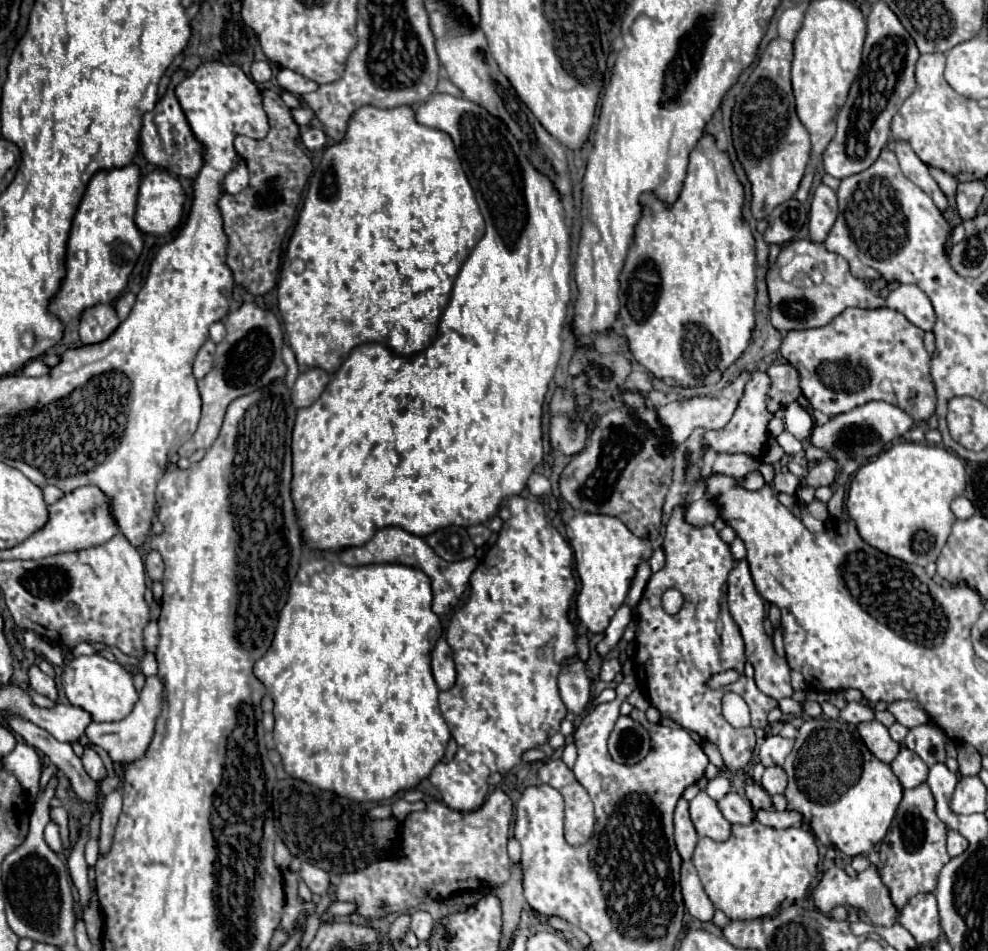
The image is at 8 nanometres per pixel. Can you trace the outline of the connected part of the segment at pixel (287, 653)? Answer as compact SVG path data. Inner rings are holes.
M307 557L301 561L297 577L293 579L291 589L289 589L289 599L287 599L285 607L281 609L273 643L271 643L269 651L255 663L255 677L265 685L267 695L271 695L271 699L275 701L273 739L275 739L277 751L283 759L283 769L291 777L301 779L317 789L331 791L335 795L353 799L353 801L391 799L395 793L413 789L425 777L429 777L431 769L443 759L445 747L451 737L449 727L439 711L439 701L437 701L439 689L431 675L431 655L429 653L433 651L435 641L443 633L439 617L431 609L431 599L433 599L433 595L431 595L429 577L421 569L415 569L415 567L391 565L391 563L349 567L349 565L341 563L339 559L327 559L327 557Z

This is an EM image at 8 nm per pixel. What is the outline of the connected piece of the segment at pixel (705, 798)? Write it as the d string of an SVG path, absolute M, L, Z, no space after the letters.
M703 777L699 783L699 793L691 799L691 821L699 833L699 837L709 837L713 841L725 841L731 835L731 823L721 815L717 801L705 793L707 779Z

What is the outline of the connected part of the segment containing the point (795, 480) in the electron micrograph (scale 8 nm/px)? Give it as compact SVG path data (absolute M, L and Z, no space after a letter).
M779 471L779 473L775 473L775 479L773 479L773 487L775 487L775 491L779 491L779 493L789 493L789 495L793 495L795 493L795 489L799 487L799 477L795 477L793 473L789 473L789 471Z

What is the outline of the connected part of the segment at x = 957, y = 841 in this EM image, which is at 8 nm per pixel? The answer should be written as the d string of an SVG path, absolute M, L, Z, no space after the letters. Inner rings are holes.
M949 831L949 835L947 835L947 851L949 851L949 855L957 857L957 855L961 855L965 851L965 847L967 847L967 839L963 835L959 835L957 831Z

